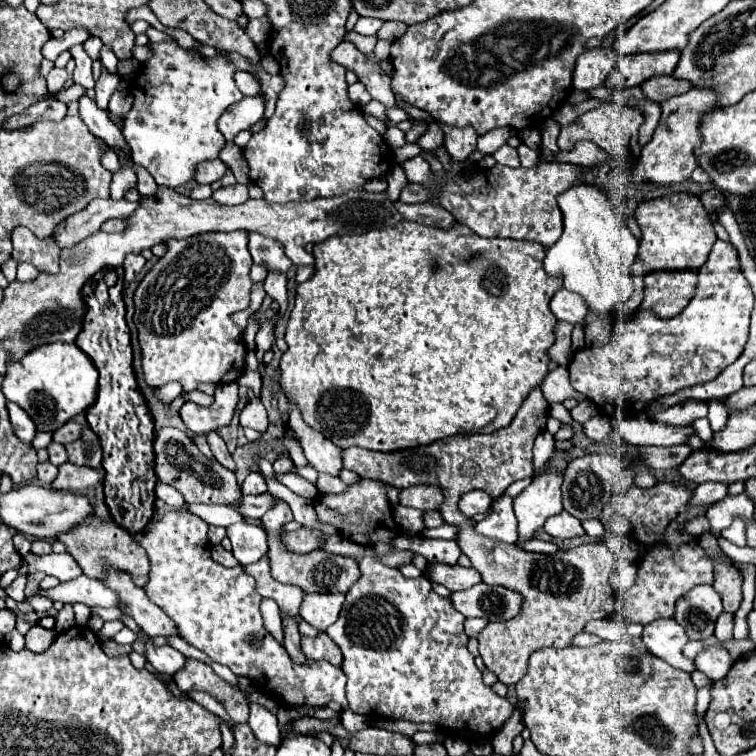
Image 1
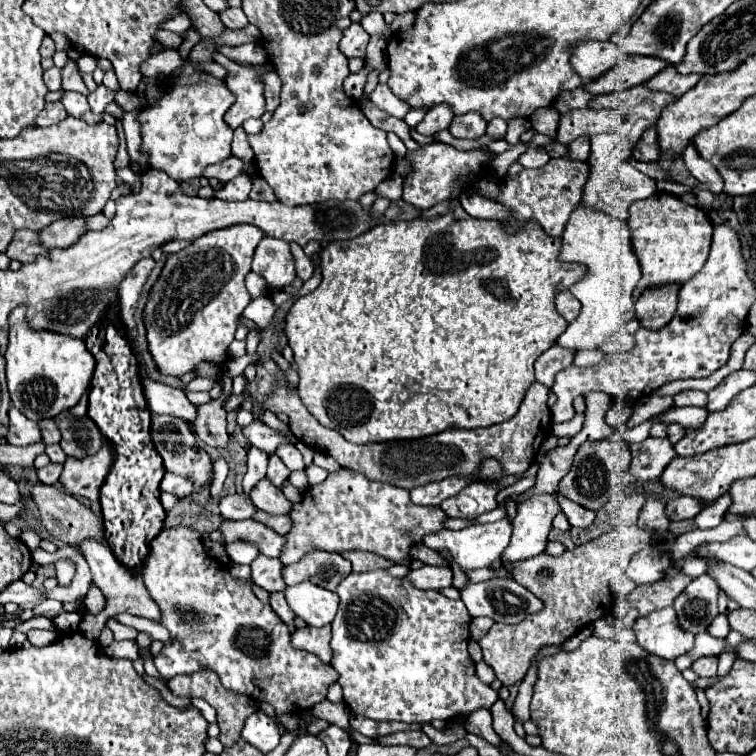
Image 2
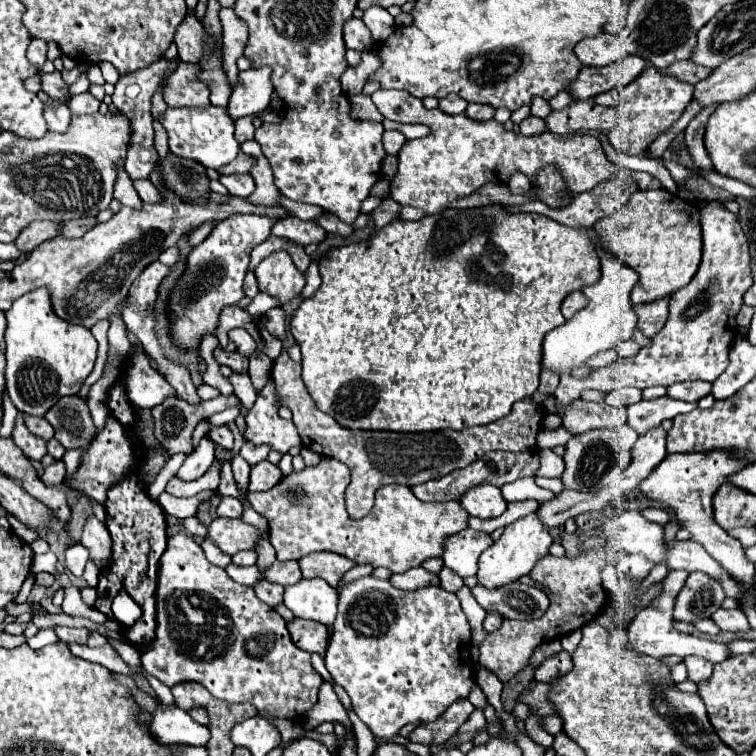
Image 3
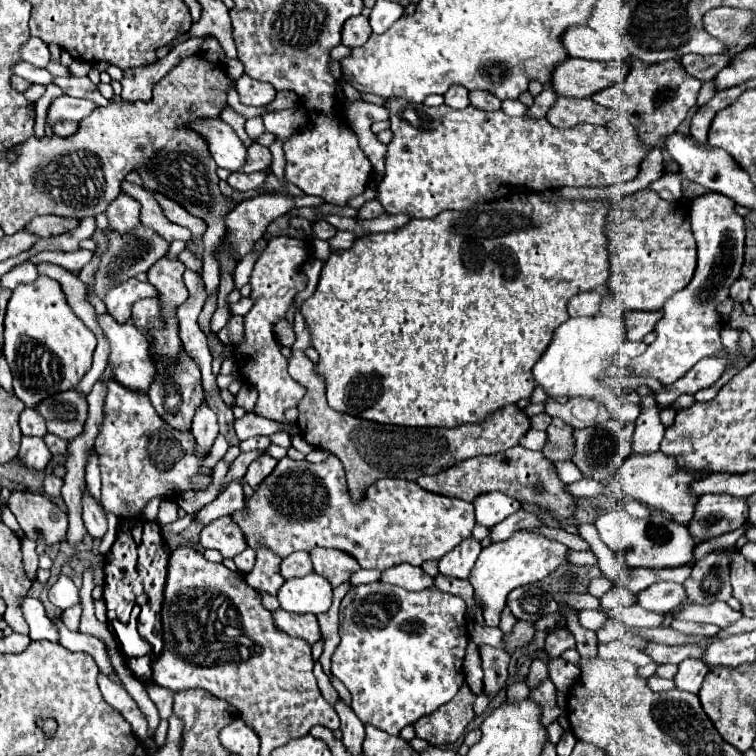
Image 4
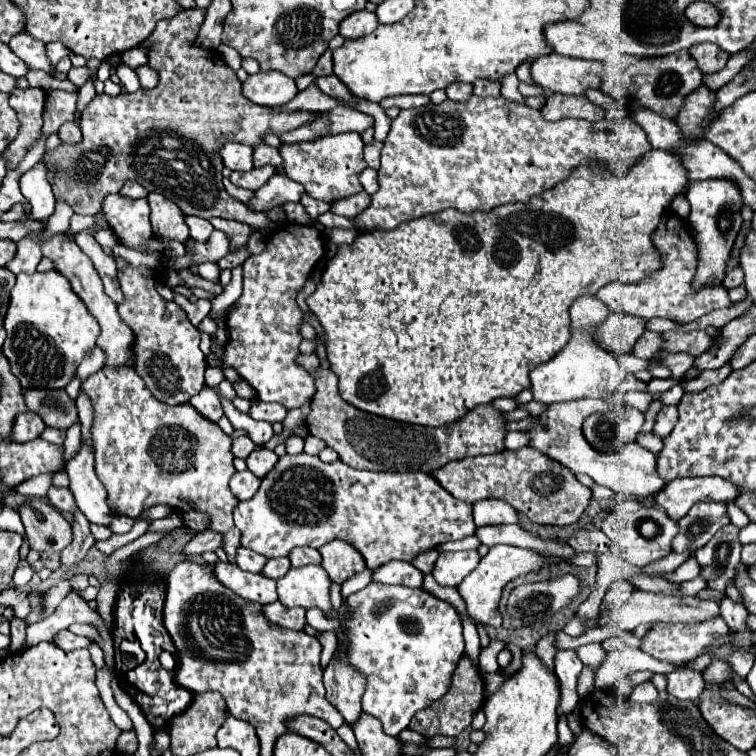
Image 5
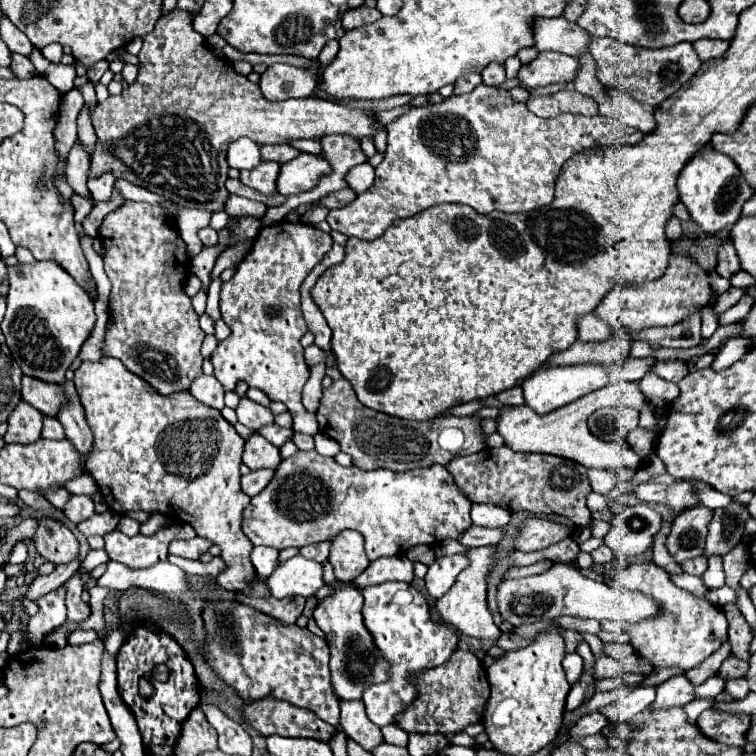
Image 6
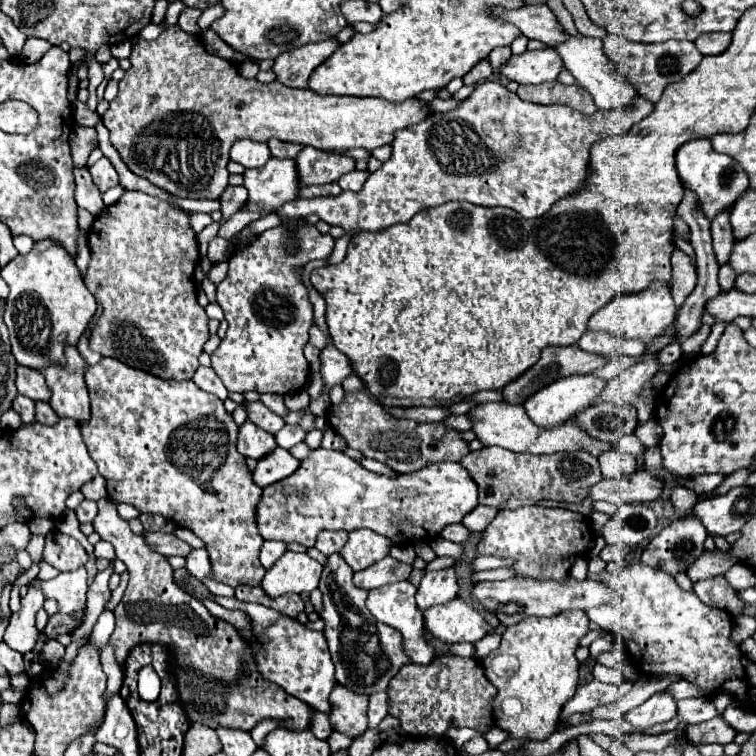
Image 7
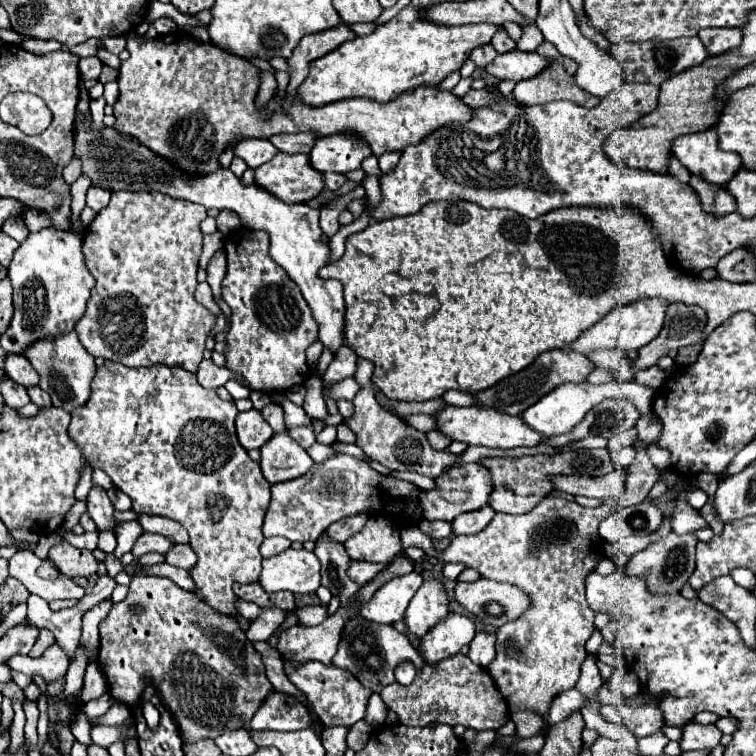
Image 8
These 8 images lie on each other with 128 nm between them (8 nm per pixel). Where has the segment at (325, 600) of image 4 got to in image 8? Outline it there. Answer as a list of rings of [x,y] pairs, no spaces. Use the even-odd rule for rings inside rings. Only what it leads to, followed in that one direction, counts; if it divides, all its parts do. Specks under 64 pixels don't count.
[[[288,548],[276,556],[262,560],[258,582],[266,592],[290,590],[294,594],[310,594],[320,586],[320,562],[314,552]]]

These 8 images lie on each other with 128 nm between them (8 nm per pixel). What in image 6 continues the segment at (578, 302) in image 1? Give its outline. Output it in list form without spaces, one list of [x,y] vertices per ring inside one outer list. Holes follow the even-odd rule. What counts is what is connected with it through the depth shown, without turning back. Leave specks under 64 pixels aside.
[[[586,314],[578,320],[578,340],[580,342],[604,342],[608,338],[612,338],[610,326],[594,318],[594,314]]]

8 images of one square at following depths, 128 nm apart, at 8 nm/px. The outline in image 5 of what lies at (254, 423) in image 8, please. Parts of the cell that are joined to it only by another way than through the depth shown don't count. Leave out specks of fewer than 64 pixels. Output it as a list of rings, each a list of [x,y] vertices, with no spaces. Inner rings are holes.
[[[256,446],[256,448],[250,452],[250,456],[246,458],[248,470],[254,472],[254,474],[258,474],[258,476],[268,474],[270,468],[276,466],[276,462],[278,462],[278,456],[276,456],[272,450],[264,448],[264,446]]]

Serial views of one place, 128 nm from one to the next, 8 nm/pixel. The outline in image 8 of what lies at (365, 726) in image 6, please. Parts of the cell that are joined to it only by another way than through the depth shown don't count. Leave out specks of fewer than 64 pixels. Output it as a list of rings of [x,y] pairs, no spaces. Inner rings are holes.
[[[284,662],[284,672],[290,678],[290,682],[306,696],[312,712],[318,716],[318,720],[324,726],[340,726],[340,724],[352,726],[366,716],[366,706],[372,690],[362,686],[360,680],[348,670],[338,668],[334,664],[326,666],[322,662],[304,662],[300,666]]]

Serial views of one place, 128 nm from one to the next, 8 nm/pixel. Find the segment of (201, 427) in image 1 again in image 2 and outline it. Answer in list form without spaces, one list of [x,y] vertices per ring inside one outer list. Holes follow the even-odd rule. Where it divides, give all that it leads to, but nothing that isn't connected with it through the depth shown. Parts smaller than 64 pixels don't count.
[[[142,378],[142,388],[152,414],[172,414],[172,416],[186,418],[188,422],[194,420],[196,410],[186,398],[184,390],[154,382],[150,378]]]

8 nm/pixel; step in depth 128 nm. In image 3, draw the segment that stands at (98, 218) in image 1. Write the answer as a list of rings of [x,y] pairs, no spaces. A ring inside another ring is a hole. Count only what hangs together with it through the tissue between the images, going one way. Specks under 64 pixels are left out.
[[[32,222],[14,240],[14,246],[20,252],[32,252],[36,246],[40,246],[46,240],[52,240],[56,234],[58,234],[58,224],[56,222]]]

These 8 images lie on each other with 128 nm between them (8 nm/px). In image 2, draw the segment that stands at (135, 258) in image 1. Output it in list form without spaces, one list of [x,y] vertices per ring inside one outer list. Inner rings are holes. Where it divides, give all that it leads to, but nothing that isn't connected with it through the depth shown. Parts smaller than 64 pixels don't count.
[[[146,258],[142,262],[138,262],[138,266],[134,266],[134,270],[130,270],[130,274],[126,276],[126,280],[122,282],[122,310],[120,310],[120,320],[128,330],[136,328],[136,320],[134,320],[134,312],[136,312],[136,304],[140,298],[140,292],[152,272],[152,268],[156,266],[156,262],[152,258]]]

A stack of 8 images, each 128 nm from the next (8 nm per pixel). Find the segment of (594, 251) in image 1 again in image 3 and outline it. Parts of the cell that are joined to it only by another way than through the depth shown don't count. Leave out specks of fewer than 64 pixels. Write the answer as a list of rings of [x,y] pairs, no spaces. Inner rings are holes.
[[[598,248],[598,254],[602,260],[602,278],[598,284],[586,286],[582,290],[590,298],[588,306],[574,314],[574,318],[566,320],[562,326],[550,330],[542,344],[542,368],[552,370],[558,376],[572,374],[574,368],[586,366],[592,356],[616,348],[626,338],[632,338],[636,330],[636,314],[630,304],[630,290],[636,286],[638,276],[602,248]]]

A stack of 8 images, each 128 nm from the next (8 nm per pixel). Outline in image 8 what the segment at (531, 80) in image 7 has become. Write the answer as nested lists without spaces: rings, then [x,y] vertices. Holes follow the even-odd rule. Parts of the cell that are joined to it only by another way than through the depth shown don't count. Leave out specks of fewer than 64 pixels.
[[[512,50],[506,54],[498,54],[492,64],[486,66],[486,72],[498,80],[526,80],[542,72],[546,68],[546,58],[536,52],[520,52]]]

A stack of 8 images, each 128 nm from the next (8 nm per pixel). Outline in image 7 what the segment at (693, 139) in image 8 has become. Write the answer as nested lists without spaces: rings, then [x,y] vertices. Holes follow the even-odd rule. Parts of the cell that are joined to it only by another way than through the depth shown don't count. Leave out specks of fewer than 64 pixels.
[[[694,138],[688,140],[686,144],[680,146],[680,150],[676,152],[676,168],[678,174],[682,178],[684,186],[690,186],[690,190],[694,190],[698,194],[698,202],[702,202],[702,210],[706,214],[706,218],[714,218],[720,210],[730,208],[738,196],[748,188],[748,178],[746,172],[738,166],[738,162],[734,162],[734,158],[726,156],[726,154],[718,154],[708,138]]]

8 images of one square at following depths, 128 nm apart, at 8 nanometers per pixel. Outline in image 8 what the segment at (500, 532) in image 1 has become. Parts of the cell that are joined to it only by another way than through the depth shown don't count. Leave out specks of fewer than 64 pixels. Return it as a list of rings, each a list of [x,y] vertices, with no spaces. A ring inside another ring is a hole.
[[[428,580],[410,600],[410,606],[404,614],[404,624],[410,634],[424,638],[436,624],[448,616],[448,596],[442,584]]]

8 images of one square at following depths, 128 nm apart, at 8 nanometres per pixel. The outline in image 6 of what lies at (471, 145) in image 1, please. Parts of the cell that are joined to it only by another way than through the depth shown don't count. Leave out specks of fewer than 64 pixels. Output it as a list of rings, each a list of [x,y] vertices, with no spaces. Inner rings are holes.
[[[492,62],[482,72],[482,82],[486,86],[500,86],[506,80],[506,70],[502,62]]]

